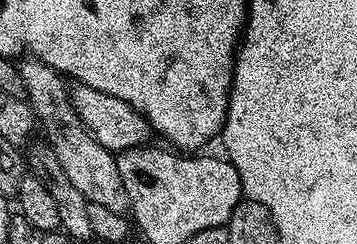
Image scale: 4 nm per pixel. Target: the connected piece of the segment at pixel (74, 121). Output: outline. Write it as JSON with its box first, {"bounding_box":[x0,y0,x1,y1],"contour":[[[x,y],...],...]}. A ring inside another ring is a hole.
{"bounding_box":[18,60,131,214],"contour":[[[23,60],[18,62],[18,67],[21,79],[25,79],[26,100],[35,112],[36,122],[41,129],[43,125],[43,133],[47,136],[46,144],[54,153],[57,163],[61,163],[61,171],[65,171],[69,183],[73,183],[73,187],[77,187],[77,191],[81,191],[81,195],[85,195],[90,204],[126,214],[131,204],[125,191],[125,183],[121,183],[121,171],[117,171],[116,154],[101,147],[101,143],[97,143],[97,139],[93,139],[91,132],[79,122],[79,116],[71,106],[67,94],[69,85],[63,74],[46,65],[44,61]]]}

